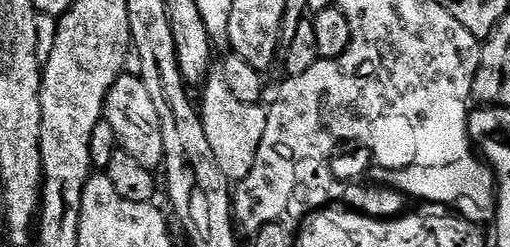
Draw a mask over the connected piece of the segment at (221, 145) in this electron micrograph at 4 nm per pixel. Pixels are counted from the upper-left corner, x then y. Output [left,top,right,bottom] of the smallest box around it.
[198,71,268,183]

